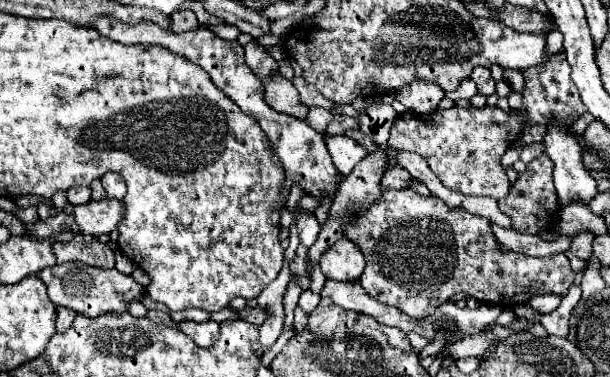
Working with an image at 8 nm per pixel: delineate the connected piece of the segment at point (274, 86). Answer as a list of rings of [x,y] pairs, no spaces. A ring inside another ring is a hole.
[[[273,72],[269,80],[263,80],[263,90],[265,90],[265,102],[273,110],[295,116],[295,118],[307,116],[307,106],[299,100],[295,86],[291,84],[291,80],[283,78],[279,72]]]

